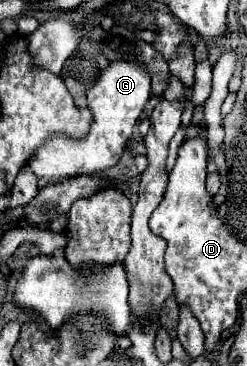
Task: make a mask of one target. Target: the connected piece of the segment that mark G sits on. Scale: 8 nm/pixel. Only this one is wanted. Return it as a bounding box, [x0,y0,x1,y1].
[27,61,151,181]

